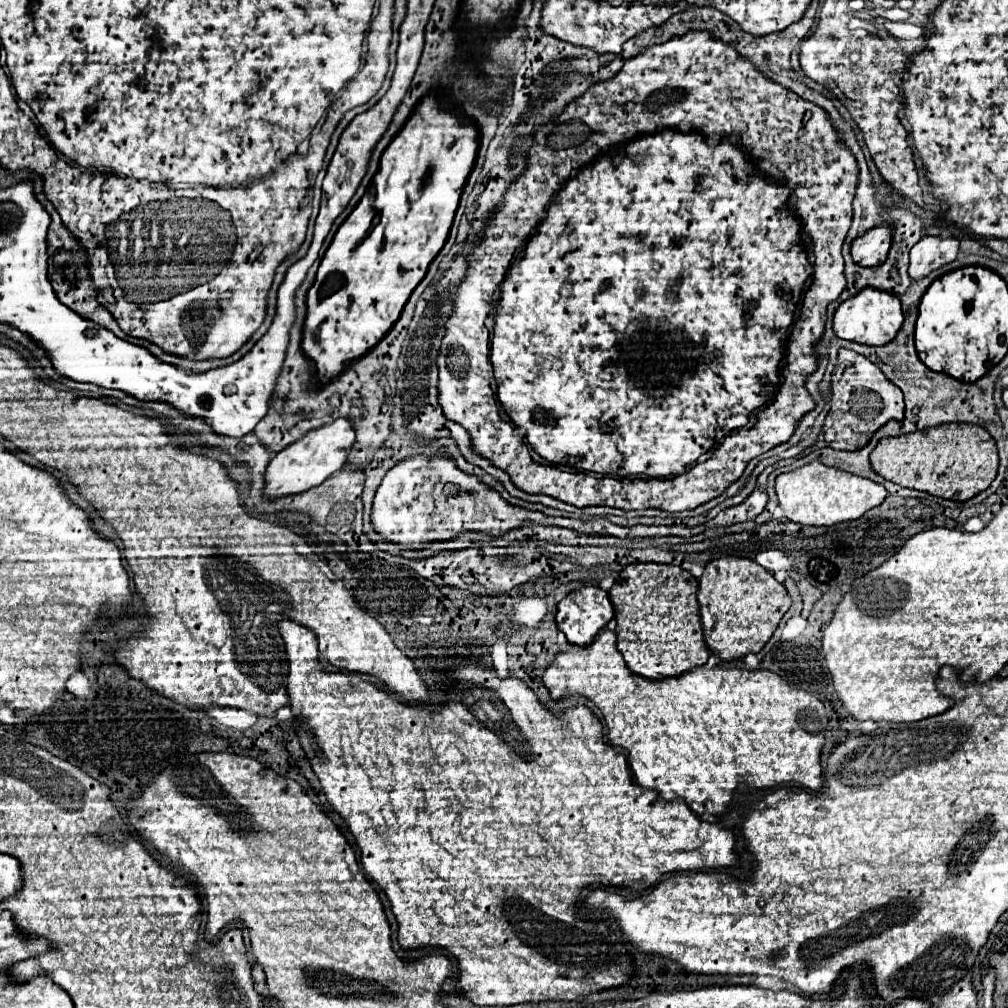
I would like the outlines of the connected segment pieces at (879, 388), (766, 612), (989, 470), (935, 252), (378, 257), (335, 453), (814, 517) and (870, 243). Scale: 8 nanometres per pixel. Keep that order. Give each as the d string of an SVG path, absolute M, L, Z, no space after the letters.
M840 348L838 364L832 372L830 412L822 426L822 440L834 450L858 450L868 444L872 434L890 418L904 418L902 390L892 384L866 356Z
M722 556L722 558L710 560L704 566L704 572L700 576L698 604L700 604L700 618L702 618L708 648L712 652L716 652L722 660L734 660L734 658L744 658L750 652L756 654L764 648L764 644L774 634L778 622L790 608L790 596L788 596L784 584L780 584L766 568L758 566L752 558Z
M940 424L938 428L882 438L870 454L870 464L878 476L898 486L964 502L992 484L998 470L998 452L982 426Z
M924 236L912 250L910 250L910 278L920 280L932 270L940 268L946 262L952 262L958 254L958 240L956 238L938 238L938 236Z
M422 98L414 118L398 130L398 138L386 146L380 158L378 174L372 182L372 194L364 194L352 214L336 232L336 240L328 246L314 286L308 290L308 314L302 334L302 350L314 362L322 384L340 374L348 362L370 350L398 320L412 290L426 276L430 262L446 244L460 194L474 168L478 156L480 130L476 122L456 106L438 106L434 98Z
M338 418L330 424L318 426L314 430L308 430L298 442L292 442L284 450L280 450L268 464L266 470L266 498L280 498L288 494L300 494L308 488L314 488L322 484L328 476L338 472L348 458L348 452L354 444L354 428L350 426L348 418Z
M814 460L792 472L776 476L776 496L788 520L804 526L832 526L860 518L866 510L882 504L888 492L882 484L842 472L838 468L828 468Z
M878 224L852 242L852 258L860 266L878 266L886 260L892 244L890 224Z

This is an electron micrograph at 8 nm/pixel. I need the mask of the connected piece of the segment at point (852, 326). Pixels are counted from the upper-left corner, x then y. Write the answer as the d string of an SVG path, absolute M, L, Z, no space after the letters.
M866 286L866 290L860 290L854 298L848 298L842 302L834 312L834 334L844 340L854 340L860 344L870 346L884 346L888 344L900 330L904 322L900 298L890 292L874 290L872 286Z

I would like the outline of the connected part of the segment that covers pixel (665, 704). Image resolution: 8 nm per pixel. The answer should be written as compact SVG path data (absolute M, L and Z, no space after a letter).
M602 628L590 646L568 644L566 652L554 654L554 660L544 670L542 682L552 698L582 694L592 700L604 714L610 744L628 750L629 767L638 786L656 790L664 800L682 798L696 814L722 814L740 784L750 784L750 788L774 788L784 782L800 782L810 790L820 790L822 786L820 750L826 732L824 704L814 694L794 688L770 670L724 666L708 670L700 666L680 676L648 680L626 666L616 648L616 632Z

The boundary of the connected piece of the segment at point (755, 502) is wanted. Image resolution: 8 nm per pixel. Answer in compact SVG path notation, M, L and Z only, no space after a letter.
M760 486L738 506L732 506L732 514L734 514L734 522L744 522L744 520L752 520L756 518L764 506L768 502L768 496L764 490L760 490Z

